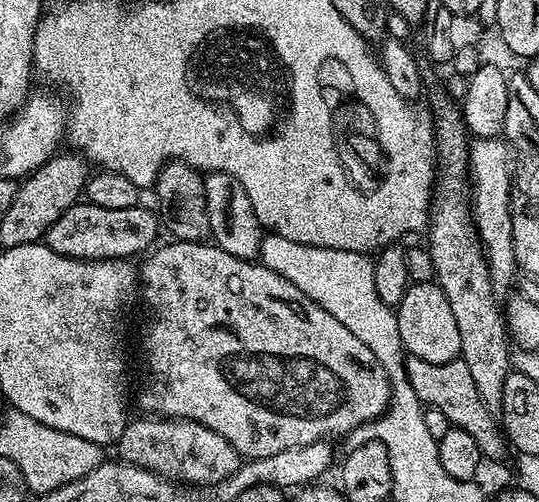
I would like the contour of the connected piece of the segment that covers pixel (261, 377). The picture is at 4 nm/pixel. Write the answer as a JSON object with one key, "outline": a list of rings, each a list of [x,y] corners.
{"outline":[[[208,241],[169,243],[169,247],[157,246],[143,260],[145,263],[138,267],[138,287],[148,306],[148,328],[144,331],[144,384],[140,387],[140,407],[144,411],[141,412],[162,419],[198,421],[206,425],[206,429],[214,429],[218,437],[226,437],[240,456],[250,460],[328,441],[332,439],[331,435],[348,435],[355,427],[363,428],[387,411],[388,404],[392,402],[392,386],[388,383],[384,366],[376,360],[374,353],[370,353],[370,349],[366,349],[366,345],[362,345],[362,341],[358,341],[358,337],[354,337],[354,333],[350,333],[350,329],[346,329],[346,325],[342,325],[342,321],[338,321],[338,317],[326,313],[326,309],[310,301],[298,285],[290,285],[286,277],[274,273],[274,269],[265,267],[259,261],[239,259]]]}

